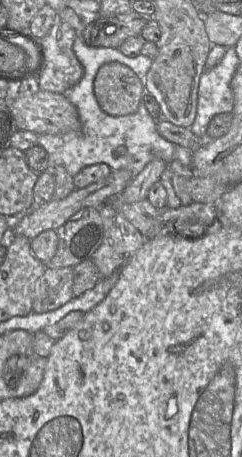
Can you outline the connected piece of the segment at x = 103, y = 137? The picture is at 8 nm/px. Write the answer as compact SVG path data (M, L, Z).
M78 34L76 36L75 40L74 40L73 51L74 51L76 57L78 58L78 60L80 61L80 63L83 66L84 74L83 74L83 77L81 78L81 80L77 84L75 84L74 86L69 88L64 94L76 106L76 108L78 110L78 114L79 114L79 119L81 121L81 125L82 126L81 126L81 129L78 130L78 131L70 131L70 132L67 132L67 133L62 133L62 134L41 134L41 135L38 136L37 144L41 145L48 153L48 157L49 157L49 170L53 171L53 169L56 166L64 166L66 168L66 170L68 171L68 173L71 176L74 177L86 166L97 164L97 163L106 163L106 164L108 164L111 167L112 170L115 170L115 169L127 169L127 170L131 171L134 176L136 176L139 172L141 172L144 169L144 167L150 161L152 161L154 159L162 159L166 163L170 163L170 162L172 162L174 160L177 160L177 161L181 162L184 166L191 167L193 150L191 150L189 148L186 148L186 147L183 147L181 145L178 145L176 143L172 143L172 142L166 140L165 138L163 138L157 131L158 119L154 119L150 115L150 113L148 112L148 110L147 110L143 100L141 100L141 102L140 102L136 112L134 112L132 114L128 114L128 115L123 115L123 116L112 116L112 115L107 114L106 112L104 112L101 109L101 107L100 107L100 105L99 105L99 103L98 103L98 101L97 101L97 99L95 97L95 93L94 93L94 79L95 79L95 76L96 76L97 71L100 68L100 66L102 66L105 63L113 62L113 61L120 62L120 63L123 63L124 65L127 65L128 67L130 67L143 80L143 90L144 90L144 87L145 87L144 86L144 77L146 76L147 72L149 71L149 69L151 67L152 61L153 61L152 58L150 58L148 56L145 56L145 55L143 55L141 53L139 55L135 56L135 57L128 57L128 56L124 55L118 48L88 46L88 45L85 44L84 39L83 39L83 37L80 34Z

